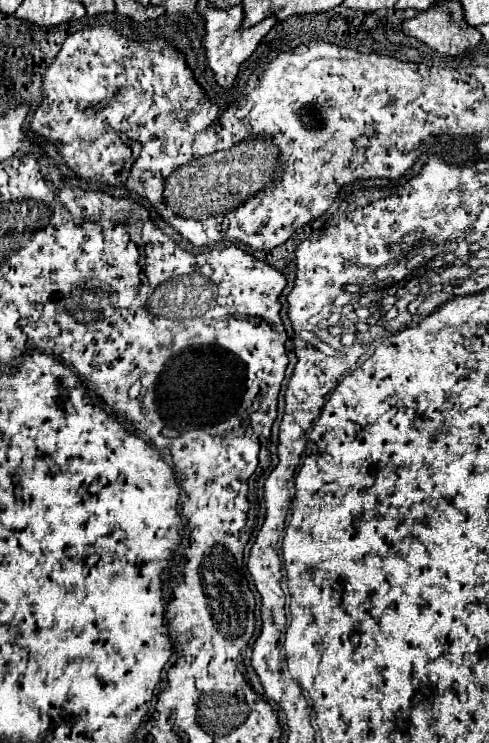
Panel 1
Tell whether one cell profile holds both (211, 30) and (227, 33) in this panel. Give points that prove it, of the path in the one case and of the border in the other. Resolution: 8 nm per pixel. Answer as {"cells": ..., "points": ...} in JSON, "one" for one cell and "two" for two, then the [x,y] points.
{"cells":"one","points":[[215,34]]}

